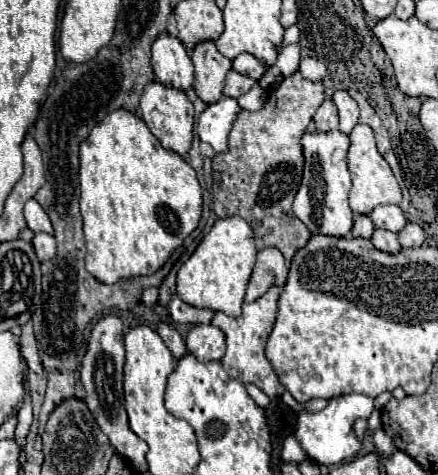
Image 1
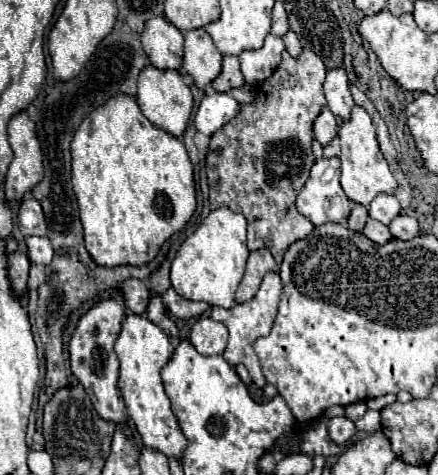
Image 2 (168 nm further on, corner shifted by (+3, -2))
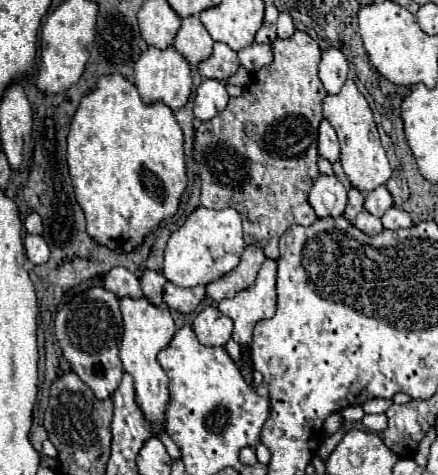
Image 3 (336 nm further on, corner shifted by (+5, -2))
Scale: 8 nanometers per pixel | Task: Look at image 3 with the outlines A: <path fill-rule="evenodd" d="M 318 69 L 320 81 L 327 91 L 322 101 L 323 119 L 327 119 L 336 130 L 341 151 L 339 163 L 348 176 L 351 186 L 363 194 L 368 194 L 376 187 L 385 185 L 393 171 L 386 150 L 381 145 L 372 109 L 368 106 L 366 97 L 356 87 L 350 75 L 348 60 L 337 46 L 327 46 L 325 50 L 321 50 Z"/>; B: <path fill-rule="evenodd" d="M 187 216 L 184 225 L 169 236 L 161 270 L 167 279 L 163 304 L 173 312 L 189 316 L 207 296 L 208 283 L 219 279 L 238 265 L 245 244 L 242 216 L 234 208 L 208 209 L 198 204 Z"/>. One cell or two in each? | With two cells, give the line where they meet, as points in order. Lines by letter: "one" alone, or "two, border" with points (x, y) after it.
A: two, border (350, 75), (343, 82), (338, 92), (327, 94)
B: two, border (167, 281), (170, 280), (179, 286), (193, 286), (195, 284), (203, 284), (205, 286)

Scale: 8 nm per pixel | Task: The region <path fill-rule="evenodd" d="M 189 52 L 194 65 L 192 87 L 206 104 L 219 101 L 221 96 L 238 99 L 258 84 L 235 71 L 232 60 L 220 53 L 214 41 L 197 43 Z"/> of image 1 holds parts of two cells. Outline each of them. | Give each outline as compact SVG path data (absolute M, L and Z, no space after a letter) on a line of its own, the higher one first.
M214 41L197 43L189 52L194 65L194 91L206 104L219 101L232 60L220 53Z
M232 68L227 72L222 96L238 99L243 93L247 93L247 91L250 91L252 87L257 84L256 79L240 75L238 71Z

